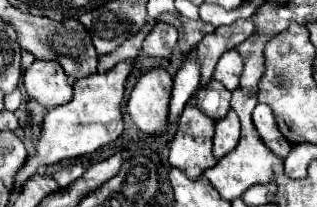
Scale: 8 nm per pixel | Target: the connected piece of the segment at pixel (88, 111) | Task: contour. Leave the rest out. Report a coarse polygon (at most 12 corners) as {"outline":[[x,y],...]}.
{"outline":[[134,60],[74,82],[46,114],[38,166],[92,154],[124,132],[120,104]]}

